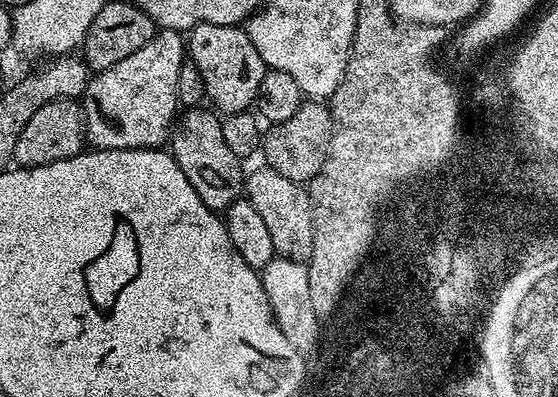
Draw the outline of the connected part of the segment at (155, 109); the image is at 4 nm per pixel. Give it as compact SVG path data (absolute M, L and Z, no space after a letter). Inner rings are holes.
M172 28L157 31L156 37L142 50L130 54L130 58L122 58L122 62L114 62L106 70L95 73L89 79L88 88L82 97L84 114L84 135L93 149L98 148L160 148L169 139L177 119L178 78L182 66L186 63L186 40Z

